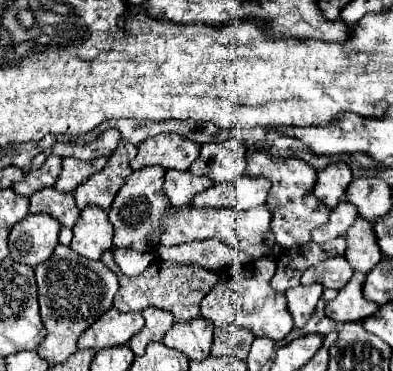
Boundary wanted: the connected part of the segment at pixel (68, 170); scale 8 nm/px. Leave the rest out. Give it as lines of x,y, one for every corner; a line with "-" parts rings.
67,157
61,161
63,167
61,167
61,175
57,177
53,189
57,191
63,191
63,193
71,193
75,191
83,181
87,181
91,175
99,173
105,163
107,163
107,157
97,157
93,161
79,161
79,159
73,159
73,157

